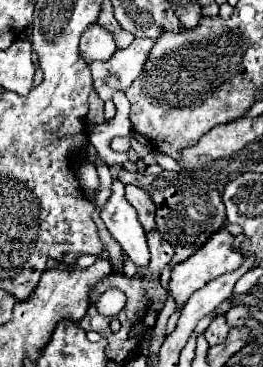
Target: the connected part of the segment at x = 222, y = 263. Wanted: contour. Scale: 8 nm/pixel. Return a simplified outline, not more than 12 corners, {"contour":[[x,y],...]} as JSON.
{"contour":[[227,229],[171,271],[169,293],[183,309],[197,289],[241,267]]}

